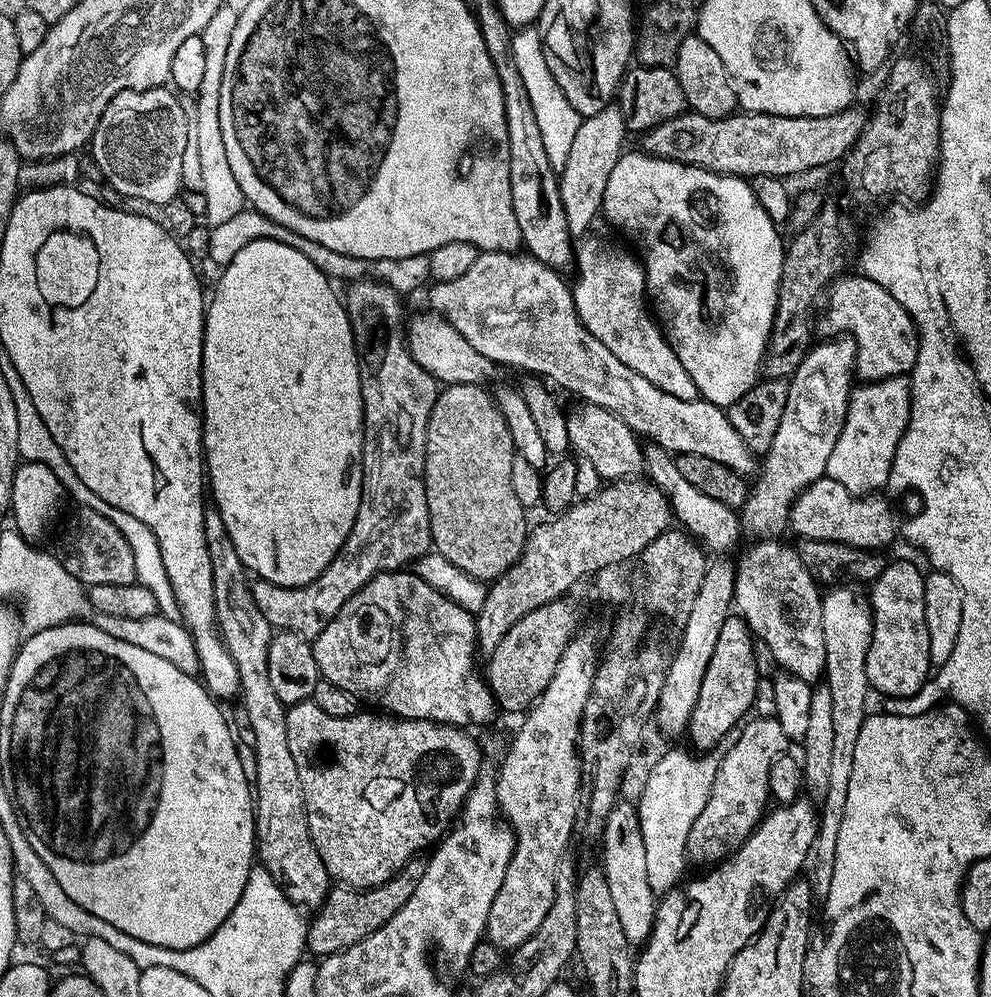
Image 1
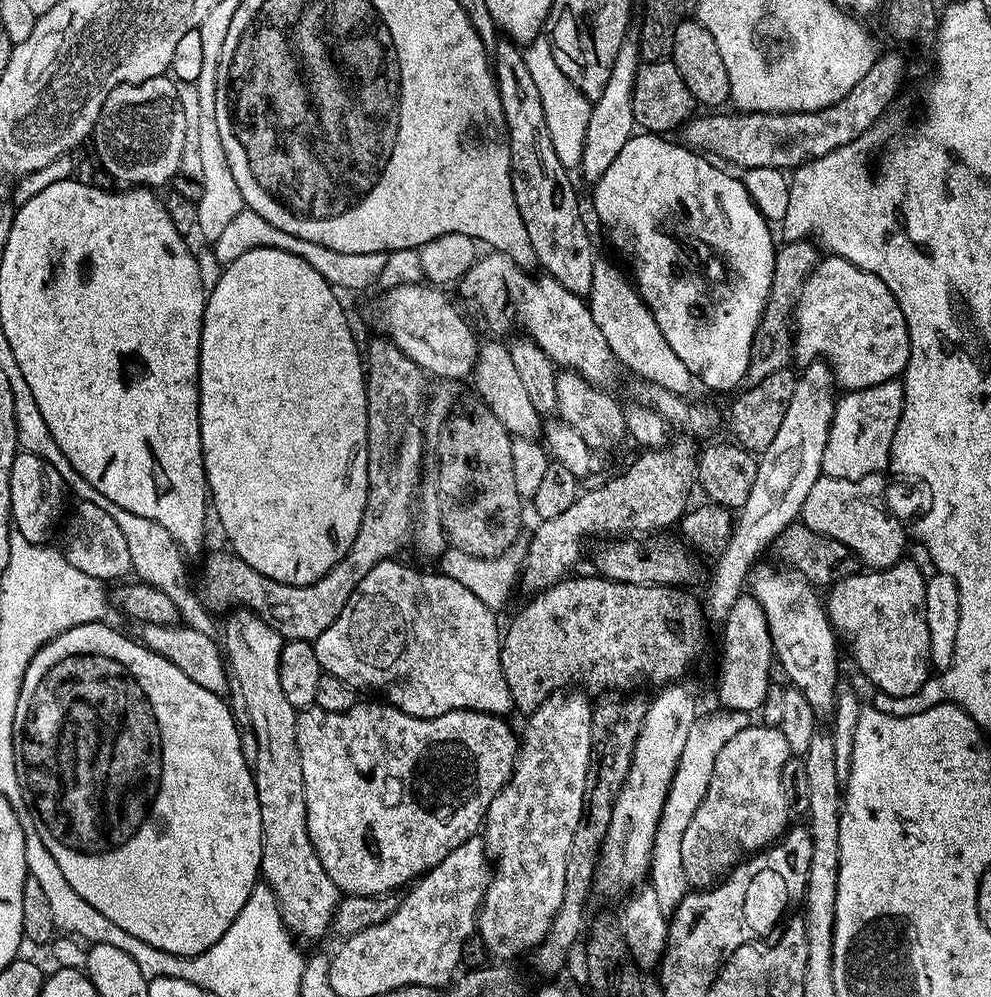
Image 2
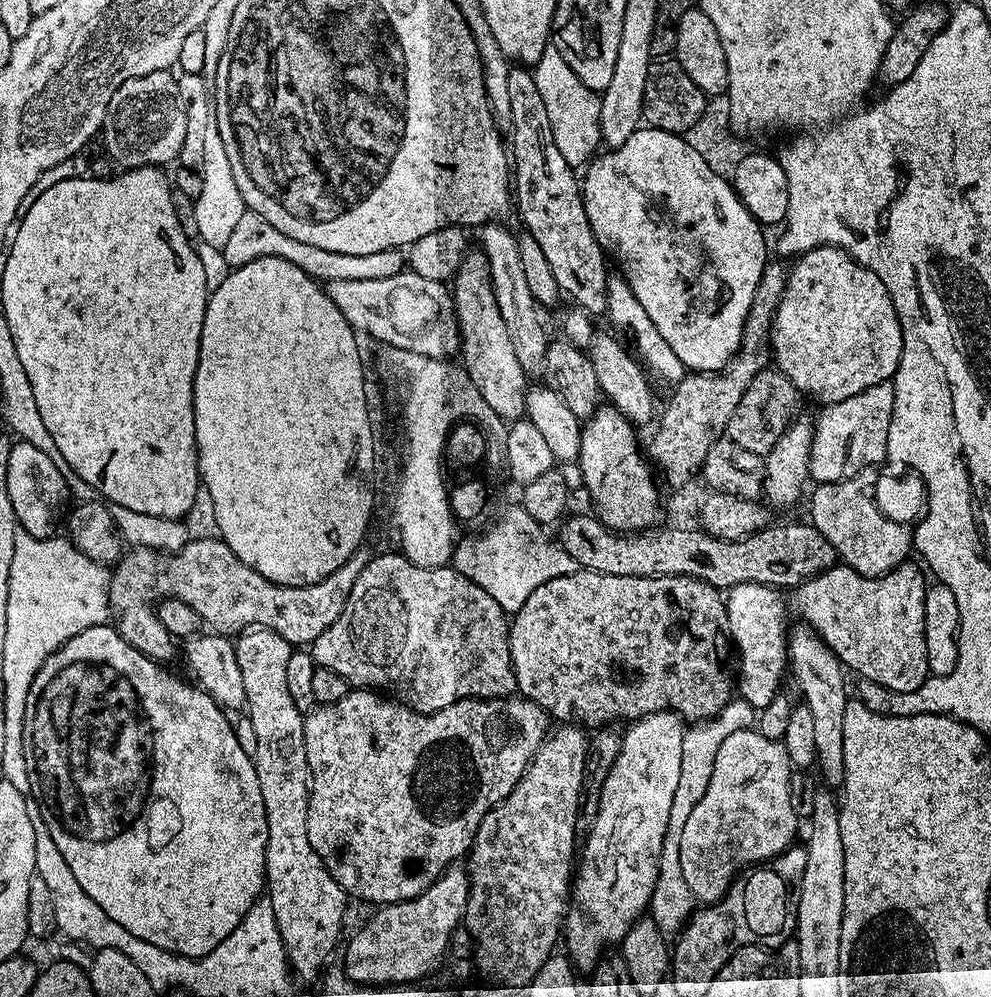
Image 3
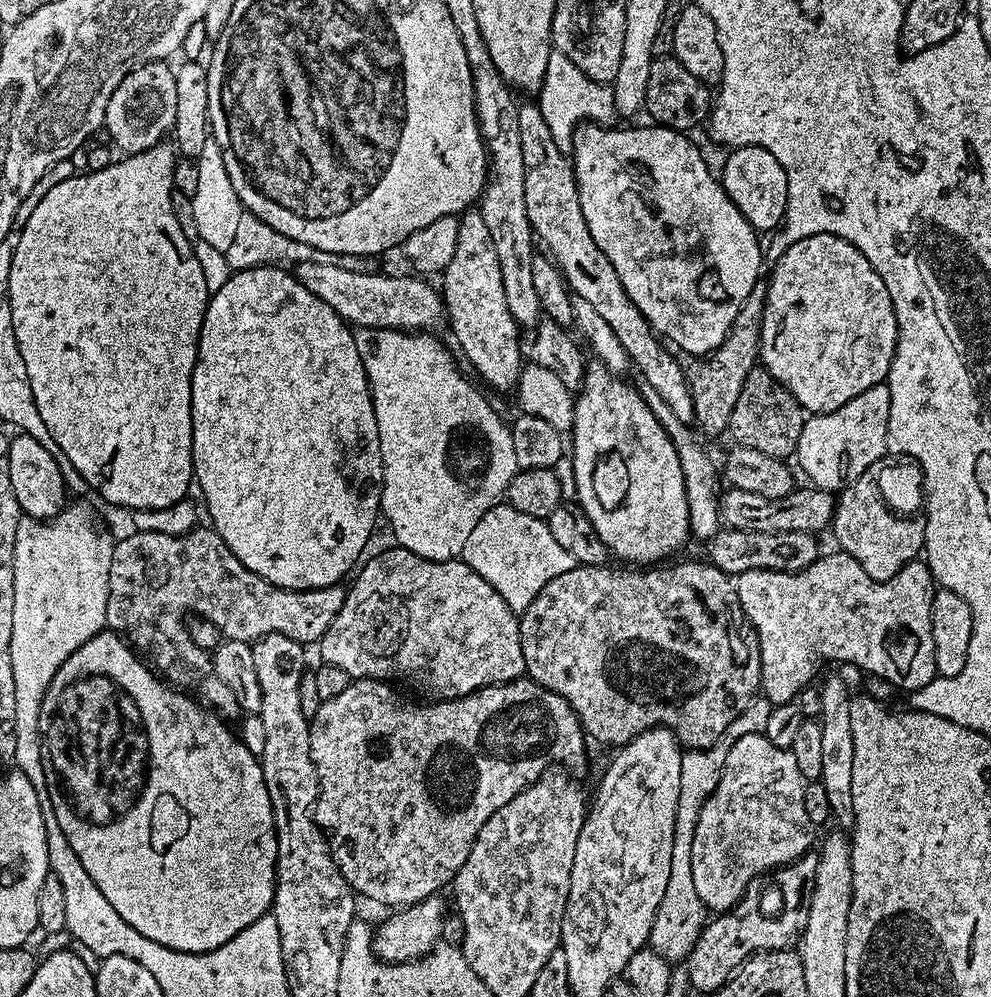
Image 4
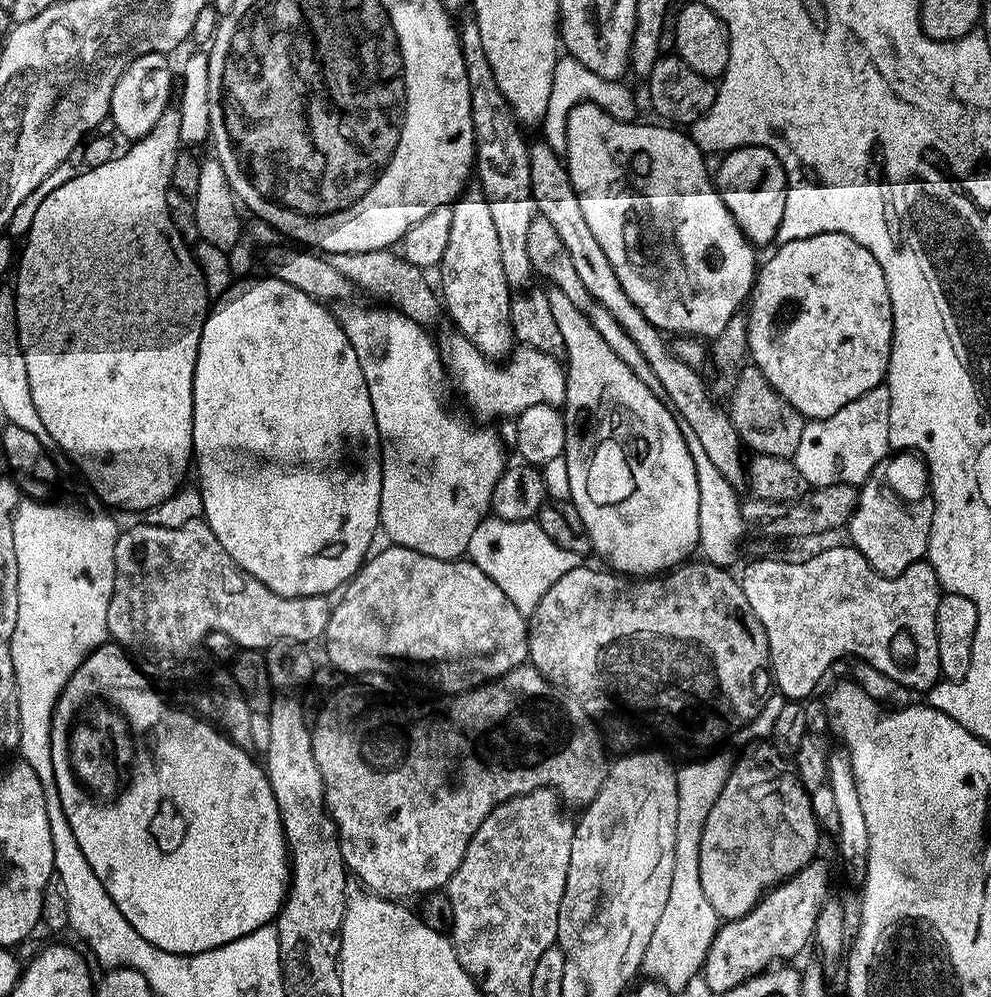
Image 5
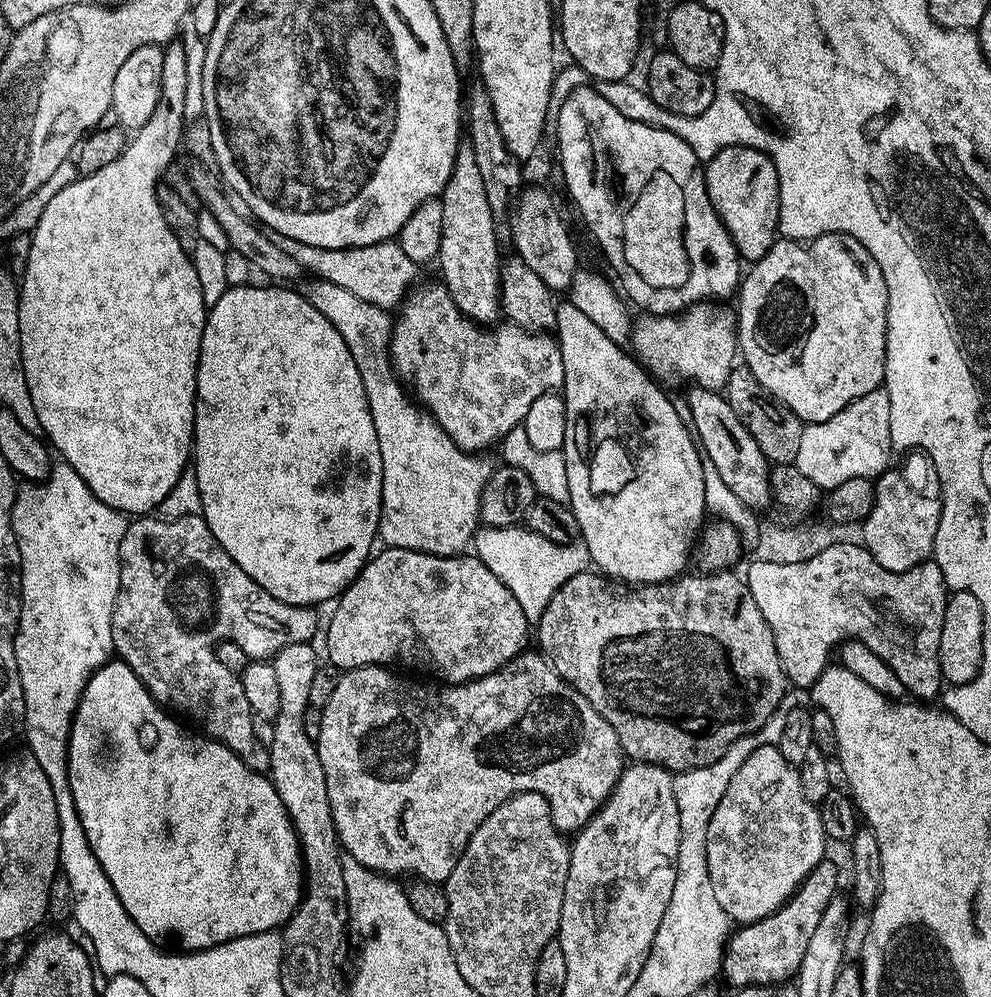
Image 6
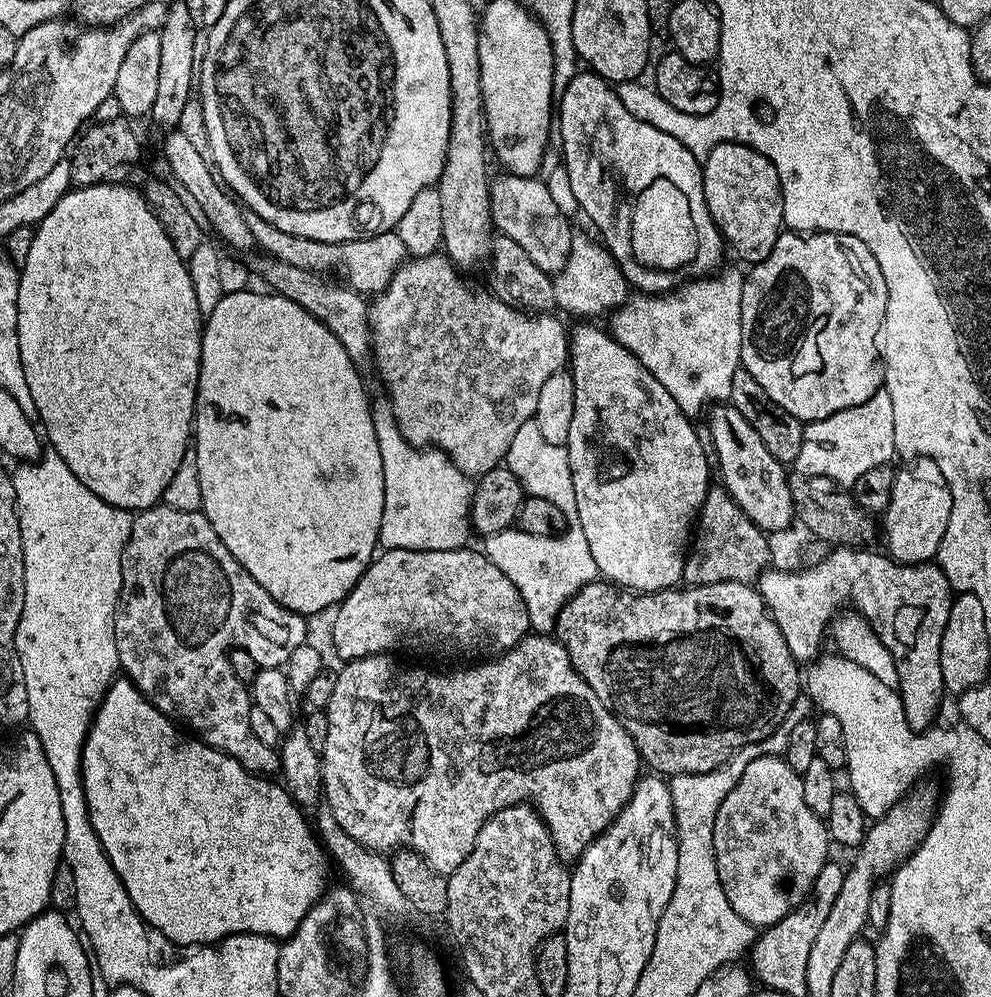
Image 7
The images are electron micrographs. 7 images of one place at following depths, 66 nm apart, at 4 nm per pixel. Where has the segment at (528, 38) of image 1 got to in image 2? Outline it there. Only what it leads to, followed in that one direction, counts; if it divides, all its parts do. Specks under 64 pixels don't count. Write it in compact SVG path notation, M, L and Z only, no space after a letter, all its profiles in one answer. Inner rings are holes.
M549 43L534 44L525 51L525 60L530 75L534 79L536 89L542 100L542 106L547 120L547 128L551 136L556 154L563 166L570 172L580 168L581 158L584 156L585 132L589 126L589 114L591 109L579 108L582 104L577 93L572 92L571 84L562 74L552 56L552 46Z

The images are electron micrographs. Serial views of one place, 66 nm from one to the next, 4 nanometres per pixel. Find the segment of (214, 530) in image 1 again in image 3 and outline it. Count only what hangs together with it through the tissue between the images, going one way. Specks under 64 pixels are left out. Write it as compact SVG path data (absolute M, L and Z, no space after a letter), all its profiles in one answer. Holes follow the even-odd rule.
M258 628L243 633L243 635L235 641L235 645L236 653L240 656L240 665L244 668L244 681L246 682L246 690L248 691L248 707L246 712L247 715L252 715L252 736L256 739L254 759L256 761L256 773L258 774L258 786L262 786L262 802L266 806L266 826L268 827L266 866L264 867L266 896L274 910L278 934L284 940L284 953L288 956L288 967L291 975L295 977L297 981L316 980L320 976L320 971L324 968L324 963L331 958L332 951L335 950L336 943L340 940L340 931L344 928L344 900L346 901L346 893L343 888L338 886L338 882L330 874L328 865L322 862L322 858L316 853L314 846L310 846L310 838L308 837L308 798L310 795L310 781L312 775L310 774L308 763L306 762L306 738L304 737L305 713L300 712L298 706L294 706L294 698L290 698L290 686L286 684L286 668L290 663L294 648L293 645L289 644L286 638L282 638L277 632L272 632L268 628Z

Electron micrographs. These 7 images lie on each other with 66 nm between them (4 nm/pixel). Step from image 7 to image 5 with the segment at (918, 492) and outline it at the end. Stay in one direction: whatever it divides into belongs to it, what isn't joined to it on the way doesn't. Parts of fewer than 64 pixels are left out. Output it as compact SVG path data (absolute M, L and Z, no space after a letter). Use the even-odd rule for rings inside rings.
M872 476L861 485L857 497L864 500L864 548L859 552L868 552L866 560L880 576L897 577L927 555L934 516L934 502L930 496L905 502L889 488L883 477Z

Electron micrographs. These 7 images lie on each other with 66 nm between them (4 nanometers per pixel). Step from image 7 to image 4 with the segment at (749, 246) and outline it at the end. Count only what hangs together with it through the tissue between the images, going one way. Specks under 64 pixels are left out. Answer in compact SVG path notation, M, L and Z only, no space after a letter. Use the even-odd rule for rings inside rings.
M762 146L733 148L727 155L722 175L726 194L757 233L775 233L785 221L788 205L788 175L782 162L778 162L778 158L774 158L774 154Z

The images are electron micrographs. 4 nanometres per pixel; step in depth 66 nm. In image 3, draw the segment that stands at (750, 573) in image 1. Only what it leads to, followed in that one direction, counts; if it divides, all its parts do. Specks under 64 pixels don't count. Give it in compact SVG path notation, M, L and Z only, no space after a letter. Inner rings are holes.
M800 626L793 631L788 644L790 672L796 675L796 684L800 687L802 702L814 717L816 731L816 764L824 774L829 789L840 790L844 786L846 774L846 754L844 753L844 727L846 726L846 710L850 693L844 685L846 669L840 663L830 646L811 628Z

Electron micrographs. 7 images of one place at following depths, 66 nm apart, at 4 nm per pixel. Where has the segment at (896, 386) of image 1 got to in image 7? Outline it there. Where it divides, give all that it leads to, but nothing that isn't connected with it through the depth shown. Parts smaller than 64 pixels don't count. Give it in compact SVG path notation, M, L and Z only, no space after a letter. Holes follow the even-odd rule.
M886 390L875 392L866 402L838 410L830 418L803 425L802 450L794 468L802 476L825 476L840 486L851 486L866 470L888 464L896 456L894 402Z

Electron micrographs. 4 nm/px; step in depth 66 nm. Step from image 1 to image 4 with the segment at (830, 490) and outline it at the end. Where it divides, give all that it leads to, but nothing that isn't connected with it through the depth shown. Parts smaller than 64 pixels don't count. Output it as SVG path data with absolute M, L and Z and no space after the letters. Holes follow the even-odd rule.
M865 472L839 493L830 529L837 535L840 551L850 554L850 558L854 558L858 566L862 566L862 570L866 570L866 574L870 574L870 578L875 580L894 578L894 574L898 574L911 560L917 559L924 550L923 519L899 515L891 510L879 492L877 477L868 480Z

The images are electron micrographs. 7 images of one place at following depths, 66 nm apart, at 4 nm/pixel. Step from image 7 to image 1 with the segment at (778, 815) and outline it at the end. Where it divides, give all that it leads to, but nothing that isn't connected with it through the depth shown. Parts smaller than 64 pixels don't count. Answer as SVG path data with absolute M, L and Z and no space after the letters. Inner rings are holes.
M752 718L747 723L739 729L740 737L729 746L728 753L719 757L714 786L706 798L706 806L702 814L698 814L694 826L690 826L686 856L691 863L693 860L696 864L715 866L728 859L742 847L766 815L770 804L771 764L789 751L790 742L774 718Z

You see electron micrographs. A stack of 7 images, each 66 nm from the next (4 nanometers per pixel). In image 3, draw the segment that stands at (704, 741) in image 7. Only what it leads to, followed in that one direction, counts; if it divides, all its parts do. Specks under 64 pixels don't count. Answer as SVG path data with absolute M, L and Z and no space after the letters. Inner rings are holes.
M577 570L572 573L568 573L565 576L556 578L550 578L549 581L542 583L526 602L522 605L510 620L510 627L508 630L508 645L510 646L510 652L512 654L512 672L516 675L516 686L519 695L523 696L525 700L532 700L540 708L545 710L552 710L555 704L561 704L568 712L573 712L577 716L581 725L587 726L592 730L599 730L605 726L616 726L619 725L619 720L628 720L627 722L635 722L640 720L644 716L649 716L655 712L676 712L685 721L691 722L703 722L706 720L713 719L719 716L722 709L727 704L731 704L734 699L734 676L728 673L728 659L733 659L734 648L730 643L730 608L726 603L726 596L721 589L715 588L713 584L708 584L705 580L699 580L693 576L627 576L626 574L602 574L601 572L589 572L587 570Z

